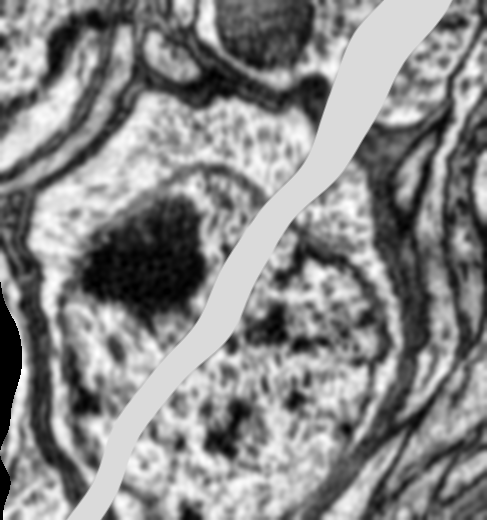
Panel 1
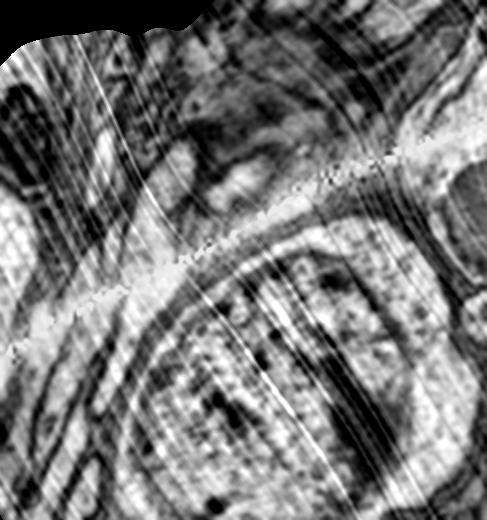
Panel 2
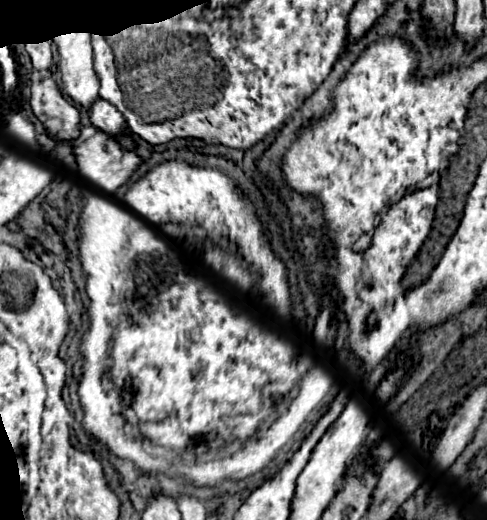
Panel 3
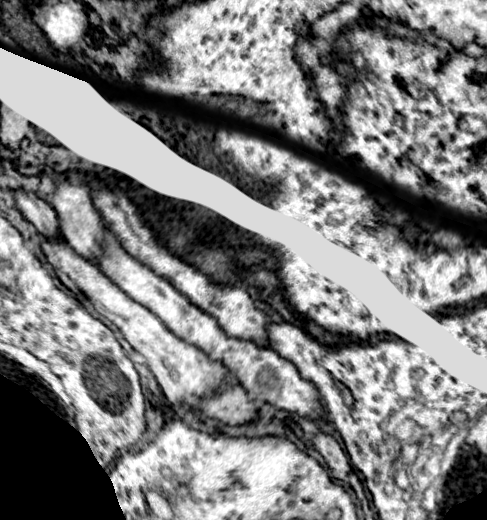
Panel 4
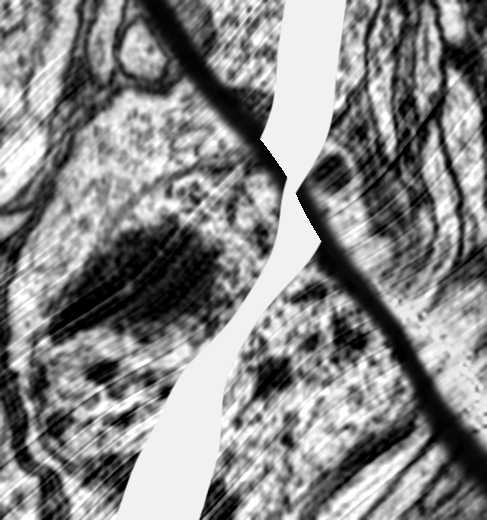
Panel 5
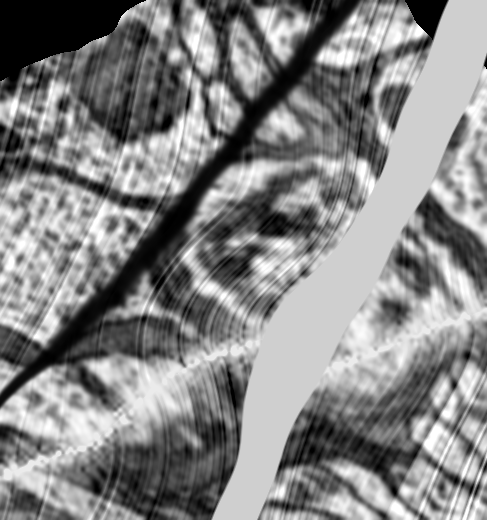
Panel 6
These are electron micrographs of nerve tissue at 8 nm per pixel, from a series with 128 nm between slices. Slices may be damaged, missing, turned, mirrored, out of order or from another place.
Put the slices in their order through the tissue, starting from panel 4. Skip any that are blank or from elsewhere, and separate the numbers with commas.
4, 6, 3, 2, 1, 5

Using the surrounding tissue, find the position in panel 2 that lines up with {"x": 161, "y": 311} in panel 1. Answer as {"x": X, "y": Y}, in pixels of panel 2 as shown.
{"x": 336, "y": 435}

